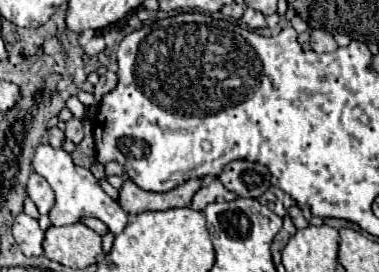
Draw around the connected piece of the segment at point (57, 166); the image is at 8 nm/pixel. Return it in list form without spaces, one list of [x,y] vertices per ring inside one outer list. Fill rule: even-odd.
[[[42,144],[42,146],[36,148],[32,166],[40,176],[44,176],[48,180],[48,184],[52,186],[52,190],[56,194],[56,202],[50,210],[50,220],[52,220],[54,226],[66,226],[66,224],[78,222],[84,216],[94,216],[94,218],[100,218],[112,234],[120,234],[124,230],[124,226],[128,222],[128,214],[122,210],[120,204],[116,204],[102,190],[100,182],[94,178],[94,174],[90,170],[72,164],[72,158],[70,158],[68,152],[52,150],[50,144],[46,144],[46,146]]]

